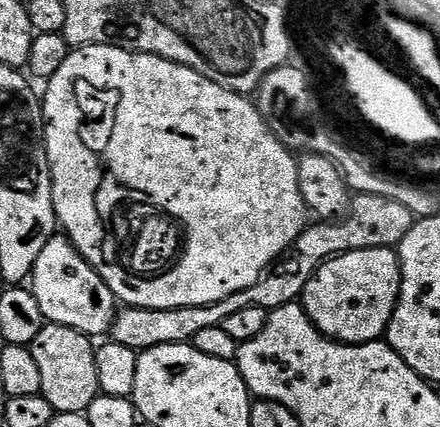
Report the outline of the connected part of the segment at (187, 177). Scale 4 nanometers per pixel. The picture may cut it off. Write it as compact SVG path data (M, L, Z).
M90 45L71 50L70 55L64 61L64 65L60 65L60 70L49 79L45 87L46 95L44 91L42 117L46 120L46 152L48 153L52 185L54 186L54 208L58 214L61 230L65 232L76 250L98 270L100 277L106 282L108 289L112 289L114 298L119 304L128 307L143 307L144 309L176 309L177 307L195 307L196 305L208 305L216 301L224 301L224 297L232 297L232 293L240 293L244 289L256 285L259 279L270 270L272 264L289 252L290 246L300 237L300 233L306 230L308 212L304 197L300 193L298 159L295 156L290 156L289 149L278 140L281 138L274 129L269 127L257 106L247 96L239 95L236 91L229 91L220 85L216 85L216 81L212 81L206 75L196 73L196 69L188 69L184 65L173 63L164 57L145 55L139 51L129 51L123 47L113 47L113 45Z

